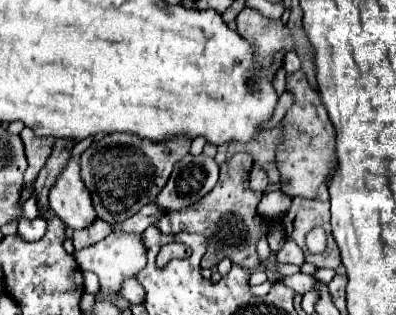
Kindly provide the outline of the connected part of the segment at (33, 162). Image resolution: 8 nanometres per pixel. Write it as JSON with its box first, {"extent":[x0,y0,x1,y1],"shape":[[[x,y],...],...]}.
{"extent":[20,128,54,188],"shape":[[[28,128],[22,130],[20,138],[22,138],[22,142],[24,142],[26,158],[28,158],[28,170],[26,170],[26,174],[24,174],[24,188],[28,188],[28,186],[36,180],[38,172],[44,168],[50,152],[52,152],[52,142],[54,142],[54,138],[36,138],[36,136],[32,134],[32,130],[28,130]]]}

